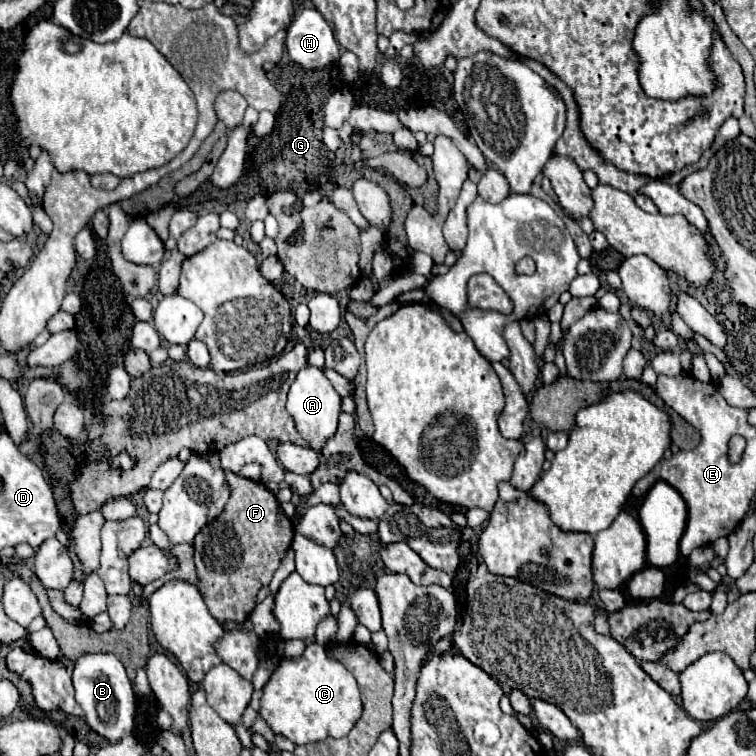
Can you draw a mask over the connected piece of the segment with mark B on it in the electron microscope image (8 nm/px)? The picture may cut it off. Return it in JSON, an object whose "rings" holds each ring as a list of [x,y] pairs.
{"rings":[[[84,654],[76,660],[72,672],[76,700],[86,712],[88,726],[110,742],[134,732],[134,714],[136,714],[136,694],[126,676],[122,662],[114,654]]]}

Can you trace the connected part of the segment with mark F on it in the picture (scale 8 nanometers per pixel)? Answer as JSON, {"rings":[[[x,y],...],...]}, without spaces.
{"rings":[[[224,470],[224,474],[226,484],[230,486],[228,504],[218,518],[196,534],[192,546],[198,570],[198,590],[202,592],[210,614],[218,622],[242,622],[254,610],[258,590],[270,584],[272,574],[278,570],[290,548],[294,524],[280,510],[276,496],[266,490],[264,484],[228,470]]]}

